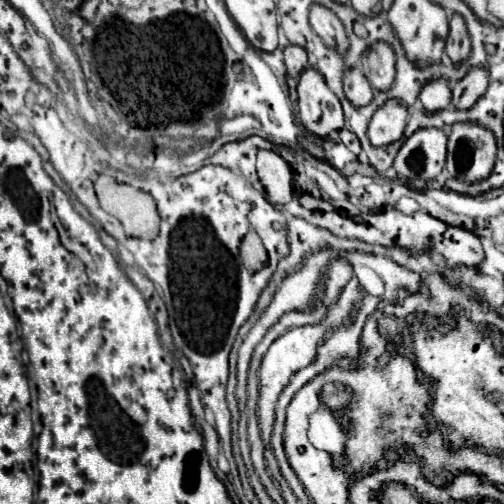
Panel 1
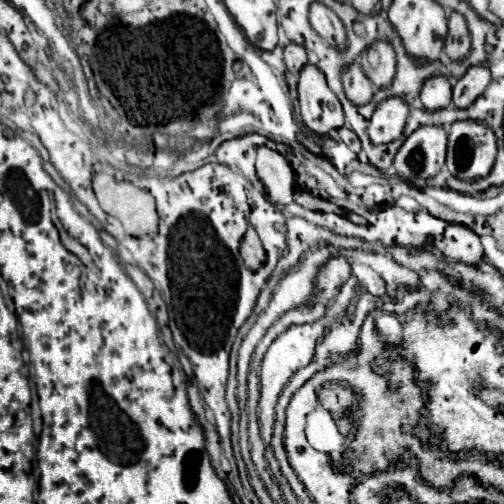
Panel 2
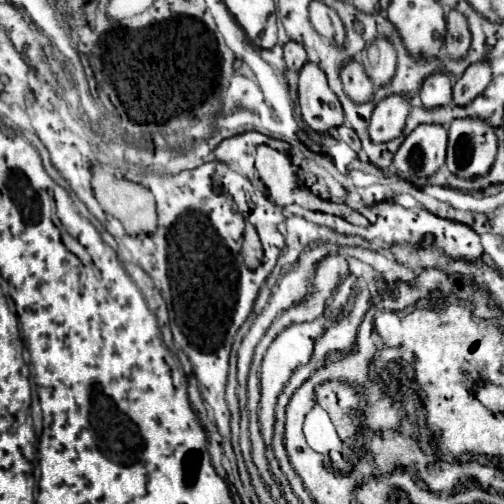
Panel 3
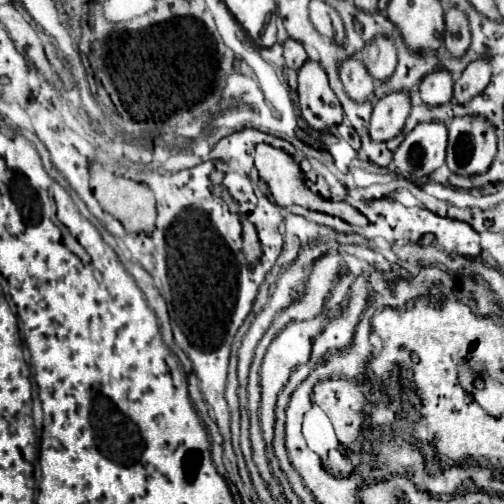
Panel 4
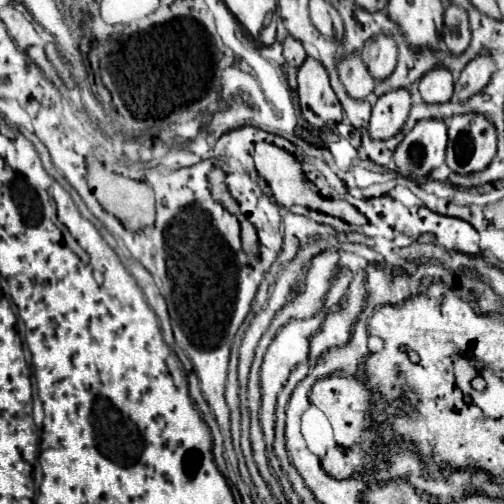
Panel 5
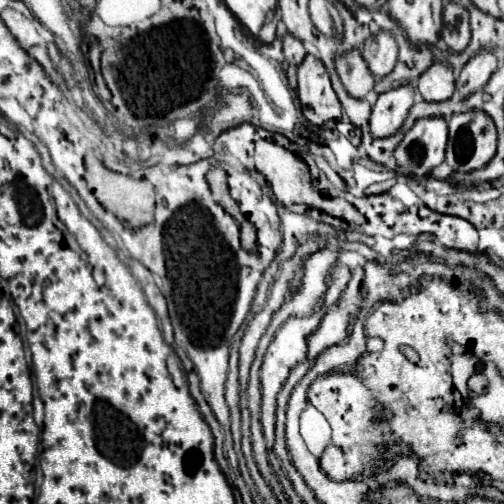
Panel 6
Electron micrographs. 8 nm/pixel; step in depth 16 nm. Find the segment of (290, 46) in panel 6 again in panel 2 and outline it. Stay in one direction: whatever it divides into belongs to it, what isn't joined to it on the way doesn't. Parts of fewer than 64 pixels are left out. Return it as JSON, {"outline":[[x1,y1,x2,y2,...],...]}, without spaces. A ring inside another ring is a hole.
{"outline":[[288,44,288,46,284,48,284,62,286,62,288,72,298,74,298,72,308,64,308,58,306,58,304,48,300,48,298,44]]}

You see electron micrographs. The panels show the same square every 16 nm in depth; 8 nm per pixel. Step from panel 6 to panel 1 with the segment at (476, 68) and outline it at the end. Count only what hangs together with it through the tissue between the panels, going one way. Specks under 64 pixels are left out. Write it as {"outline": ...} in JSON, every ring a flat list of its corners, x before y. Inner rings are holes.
{"outline":[[482,68,470,70,464,80,456,82,452,88,452,106,456,110,468,110,488,88,488,72]]}

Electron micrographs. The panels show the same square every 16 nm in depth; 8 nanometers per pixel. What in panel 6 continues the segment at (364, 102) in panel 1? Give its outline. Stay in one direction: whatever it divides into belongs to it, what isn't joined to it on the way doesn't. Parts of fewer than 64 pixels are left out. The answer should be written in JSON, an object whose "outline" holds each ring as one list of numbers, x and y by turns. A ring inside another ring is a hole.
{"outline":[[348,52,348,56,340,56,340,60,336,60,336,70,348,94,358,100,374,88,374,76,368,72,368,68,364,68,360,52]]}

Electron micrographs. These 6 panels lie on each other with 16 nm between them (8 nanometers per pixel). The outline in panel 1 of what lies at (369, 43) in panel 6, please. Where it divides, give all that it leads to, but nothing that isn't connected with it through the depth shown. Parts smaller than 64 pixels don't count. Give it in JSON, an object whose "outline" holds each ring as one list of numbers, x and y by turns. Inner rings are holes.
{"outline":[[376,44,362,56,362,74,368,78,374,90,386,92,394,84,394,50,388,44]]}

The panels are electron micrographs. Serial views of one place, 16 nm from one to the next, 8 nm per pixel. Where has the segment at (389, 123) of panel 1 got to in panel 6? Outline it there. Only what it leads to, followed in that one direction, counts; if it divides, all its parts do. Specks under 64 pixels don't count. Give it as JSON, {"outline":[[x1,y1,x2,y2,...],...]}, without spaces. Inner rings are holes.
{"outline":[[394,88,378,96,372,106,370,118,370,134,374,138,390,138,404,124,410,106,414,104,412,88]]}

